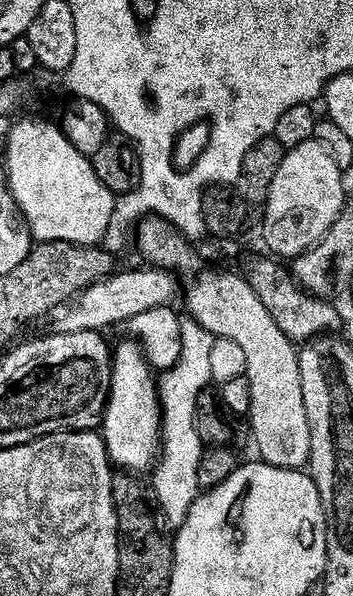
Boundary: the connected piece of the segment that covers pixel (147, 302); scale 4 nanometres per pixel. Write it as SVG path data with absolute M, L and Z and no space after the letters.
M145 269L146 271L122 271L110 276L109 279L102 279L96 285L92 285L86 291L83 291L77 299L73 300L72 305L65 308L62 320L59 321L57 330L61 333L80 333L81 331L97 331L105 332L105 327L114 327L117 323L122 325L129 324L132 317L140 317L140 313L148 313L150 309L157 307L171 306L175 301L174 298L179 298L180 287L178 291L178 283L173 274L161 269Z

